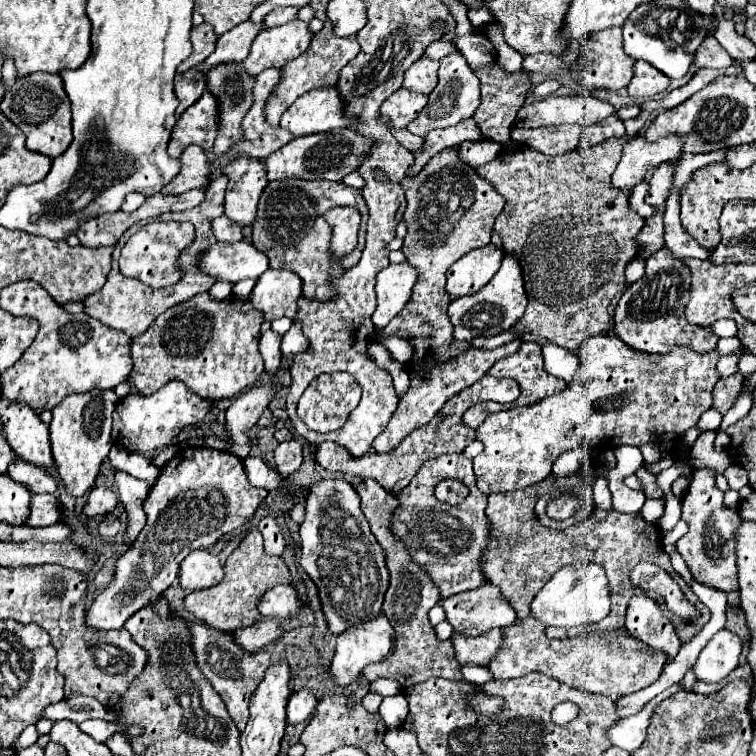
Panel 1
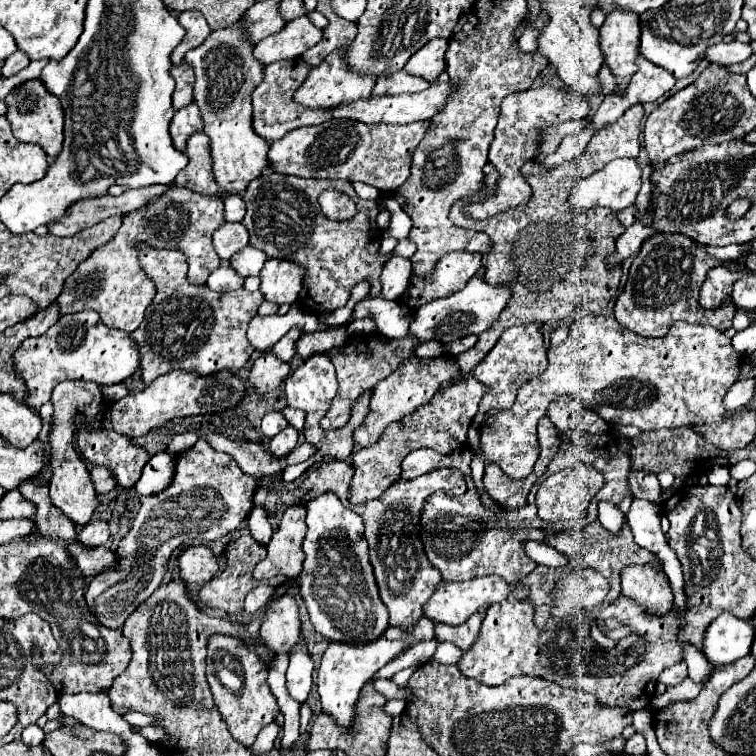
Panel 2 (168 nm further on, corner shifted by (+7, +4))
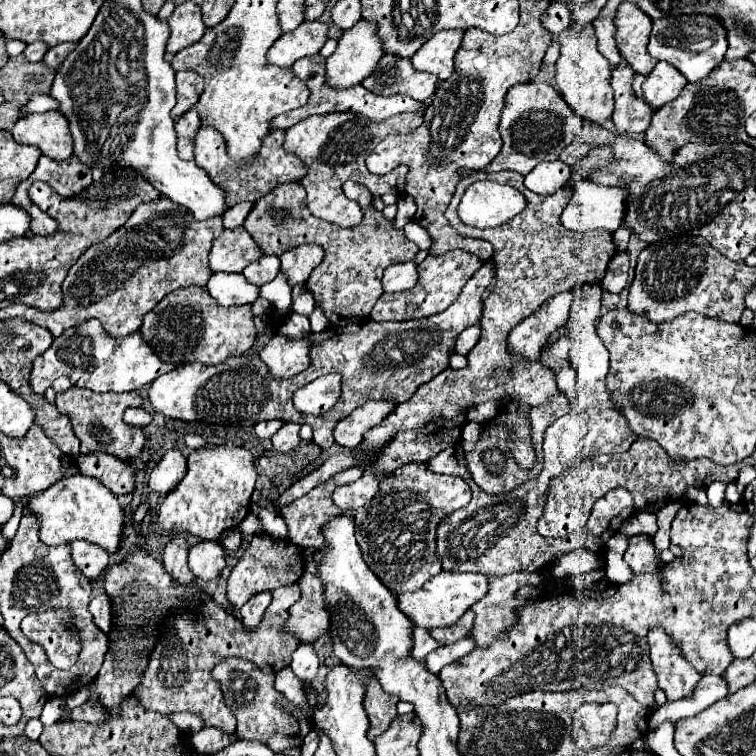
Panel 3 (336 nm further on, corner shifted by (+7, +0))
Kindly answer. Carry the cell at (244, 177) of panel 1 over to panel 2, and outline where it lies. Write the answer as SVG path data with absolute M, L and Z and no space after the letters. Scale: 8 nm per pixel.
M242 18L236 20L230 28L212 30L210 36L206 38L206 42L202 42L202 46L190 50L190 54L186 54L186 58L184 58L184 62L188 62L196 72L194 102L200 108L200 114L204 120L204 132L210 136L216 182L220 184L222 190L228 190L232 194L242 194L246 190L246 186L250 184L250 180L254 180L262 174L262 170L268 164L268 148L270 148L270 144L264 138L260 138L258 134L254 134L254 128L252 128L252 92L264 78L264 64L260 64L252 56L254 46L250 46L250 42L246 42L246 38L242 38L242 30L238 30L238 22L242 22Z

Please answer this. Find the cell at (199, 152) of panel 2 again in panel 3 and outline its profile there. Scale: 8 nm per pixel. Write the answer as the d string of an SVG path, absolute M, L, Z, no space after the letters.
M202 126L194 140L194 162L198 168L202 168L210 176L210 180L216 186L220 186L224 190L228 206L236 206L240 202L256 202L258 198L262 198L262 194L268 194L274 186L278 186L282 182L300 180L306 174L306 168L302 166L302 162L294 154L286 154L282 150L282 142L284 142L284 130L272 130L264 138L260 156L248 164L240 164L240 162L234 162L232 158L228 158L222 136L218 136L218 130L214 130L210 126Z

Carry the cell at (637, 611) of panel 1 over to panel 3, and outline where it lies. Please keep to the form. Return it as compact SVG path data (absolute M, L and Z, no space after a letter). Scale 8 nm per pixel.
M632 536L630 546L624 554L624 562L630 566L632 574L660 574L664 570L658 564L654 544L648 536Z

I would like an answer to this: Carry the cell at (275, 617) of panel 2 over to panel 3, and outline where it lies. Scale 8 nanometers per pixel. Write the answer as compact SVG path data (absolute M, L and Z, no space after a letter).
M304 572L302 578L298 580L298 584L300 584L302 594L300 594L298 602L290 608L290 616L284 622L282 630L296 636L298 642L302 642L302 644L312 644L318 636L328 632L328 614L326 614L326 608L324 608L324 602L322 602L322 584L310 572Z

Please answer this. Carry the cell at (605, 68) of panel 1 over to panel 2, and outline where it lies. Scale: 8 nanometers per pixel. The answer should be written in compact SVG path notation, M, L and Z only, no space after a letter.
M614 10L606 16L604 26L600 28L600 44L606 64L616 76L632 76L634 70L638 70L638 38L638 14Z

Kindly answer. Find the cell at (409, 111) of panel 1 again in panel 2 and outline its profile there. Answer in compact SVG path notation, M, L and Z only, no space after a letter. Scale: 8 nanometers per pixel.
M398 70L394 74L380 74L376 78L376 86L372 90L372 94L412 94L412 92L422 92L430 86L430 82L426 82L424 78L416 78L404 70Z

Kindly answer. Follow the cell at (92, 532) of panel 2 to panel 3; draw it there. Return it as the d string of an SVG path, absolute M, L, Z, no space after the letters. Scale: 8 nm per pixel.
M74 540L72 544L72 560L76 566L90 578L100 578L102 570L108 566L108 552L102 546L96 546L88 540Z

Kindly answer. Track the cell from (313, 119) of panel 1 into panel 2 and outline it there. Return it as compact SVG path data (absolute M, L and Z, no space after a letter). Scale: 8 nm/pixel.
M348 48L342 52L334 50L334 54L330 54L330 58L326 58L326 62L318 64L310 72L310 78L306 78L306 82L294 92L294 100L304 106L310 106L310 108L334 108L344 102L356 102L358 98L368 98L372 94L372 86L374 86L376 78L374 78L374 74L358 74L356 70L352 70L344 60L346 52L348 52Z

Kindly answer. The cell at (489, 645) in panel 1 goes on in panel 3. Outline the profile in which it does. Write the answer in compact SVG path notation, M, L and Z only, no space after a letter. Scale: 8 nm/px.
M468 610L454 626L450 626L450 628L436 628L436 630L430 630L430 634L432 634L434 640L440 642L442 646L444 646L444 644L454 644L454 642L462 640L466 634L470 634L472 624L474 624L474 612Z

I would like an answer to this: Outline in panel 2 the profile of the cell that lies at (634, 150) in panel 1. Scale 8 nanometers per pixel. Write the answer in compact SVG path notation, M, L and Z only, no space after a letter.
M622 158L622 160L612 160L608 162L602 170L598 170L596 174L582 178L572 194L570 194L570 202L578 208L578 210L590 210L590 208L610 208L614 212L624 210L628 206L632 206L636 202L638 190L640 190L640 178L642 178L642 168L638 166L636 160L630 158Z

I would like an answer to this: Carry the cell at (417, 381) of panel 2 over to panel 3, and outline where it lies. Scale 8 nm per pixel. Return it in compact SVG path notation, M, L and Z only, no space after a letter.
M380 398L380 400L370 400L364 406L356 408L348 418L338 422L334 430L336 444L356 450L362 444L364 434L374 426L378 426L396 406L398 404L392 400L386 402L386 398Z

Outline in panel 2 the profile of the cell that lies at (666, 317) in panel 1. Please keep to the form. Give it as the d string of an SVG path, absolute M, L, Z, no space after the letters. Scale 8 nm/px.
M652 234L642 244L638 256L630 266L628 284L614 306L614 318L628 330L648 338L664 336L678 320L686 320L690 324L710 324L726 332L736 314L732 298L725 301L718 310L702 310L702 306L698 306L702 282L718 262L730 260L716 260L708 256L702 244L686 238L684 234Z

